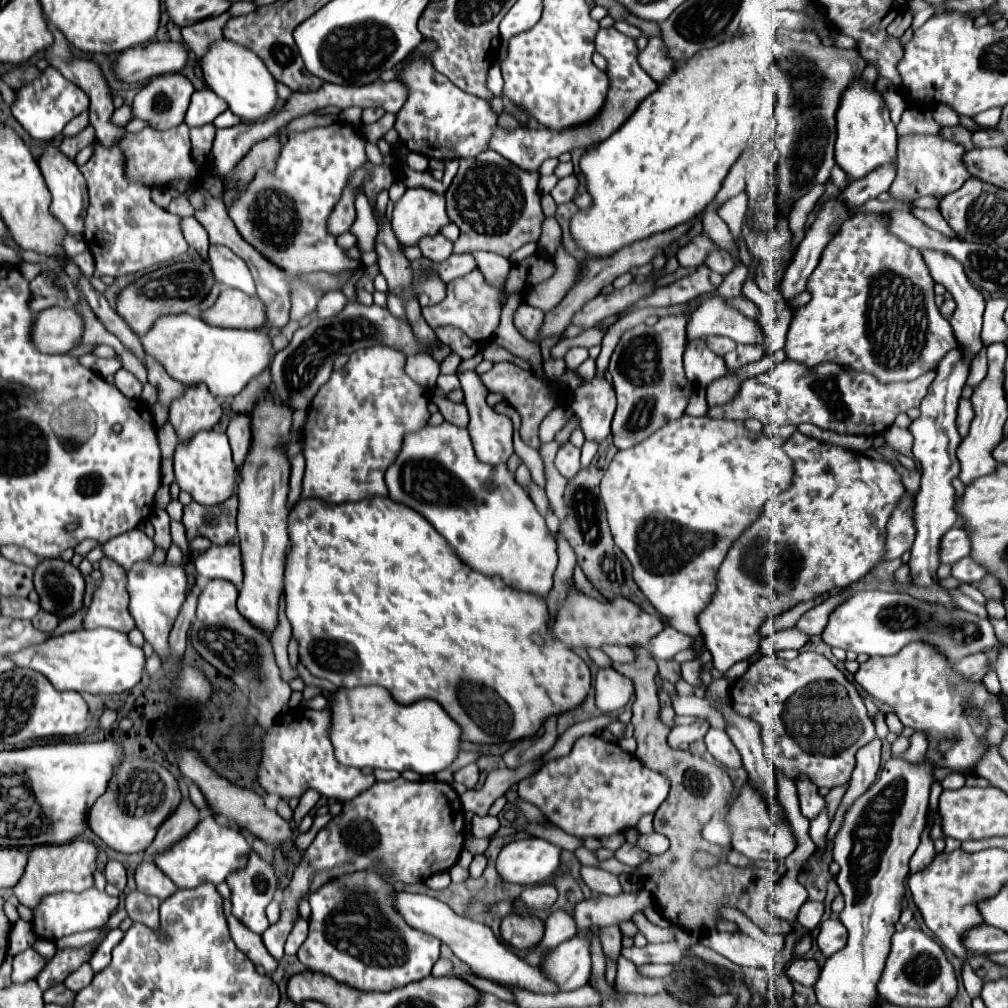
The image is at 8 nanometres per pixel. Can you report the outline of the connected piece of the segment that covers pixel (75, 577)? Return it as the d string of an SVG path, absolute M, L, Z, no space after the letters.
M60 557L40 559L38 567L34 569L34 587L36 587L36 593L40 595L40 607L56 613L60 619L82 607L84 577L82 577L80 569L74 567L70 561L62 561Z

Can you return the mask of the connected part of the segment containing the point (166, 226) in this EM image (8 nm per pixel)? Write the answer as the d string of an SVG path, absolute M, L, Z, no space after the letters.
M94 141L94 153L88 163L80 167L80 173L88 185L84 241L96 261L94 277L118 277L144 271L186 253L188 245L180 231L180 217L156 207L150 201L150 189L146 185L136 185L126 179L124 155L116 145L104 147Z

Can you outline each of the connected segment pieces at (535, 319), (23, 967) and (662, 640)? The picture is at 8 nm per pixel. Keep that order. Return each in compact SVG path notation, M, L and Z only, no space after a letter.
M526 303L518 305L516 313L514 313L514 327L522 333L522 337L526 337L528 341L536 341L540 325L542 325L544 313L536 307L528 307Z
M32 947L18 953L14 957L14 971L12 971L12 981L14 983L24 983L28 979L34 979L42 969L44 965L48 963L48 959L44 959L40 953L36 953Z
M666 625L664 631L652 639L652 653L656 655L656 659L670 661L678 651L684 651L684 649L688 649L692 645L694 645L692 635L680 633L674 627Z

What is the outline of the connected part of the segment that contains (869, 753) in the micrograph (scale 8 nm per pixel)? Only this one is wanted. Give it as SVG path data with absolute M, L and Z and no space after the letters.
M874 737L870 743L866 743L864 747L858 749L856 753L856 767L848 785L848 791L842 799L842 805L838 807L838 813L834 817L834 821L830 823L830 831L828 831L828 841L832 841L832 837L836 835L836 829L840 827L840 821L844 817L844 809L848 805L852 805L852 801L856 797L860 797L860 793L868 791L868 785L872 785L872 781L876 779L876 773L880 769L880 745L882 741L878 737Z

